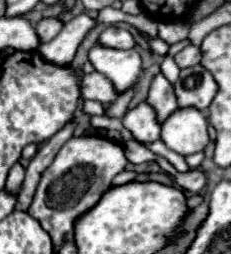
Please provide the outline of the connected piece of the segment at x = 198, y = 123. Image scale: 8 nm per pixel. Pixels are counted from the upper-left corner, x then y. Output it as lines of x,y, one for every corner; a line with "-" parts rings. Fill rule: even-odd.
196,107
176,109
162,123
162,141
180,155
192,155
208,145
208,121

